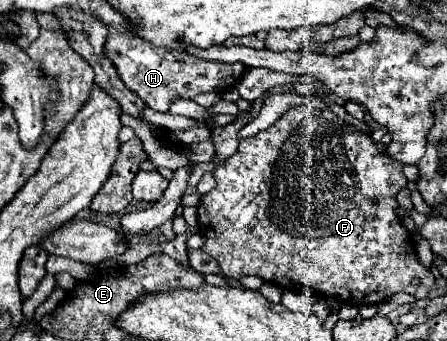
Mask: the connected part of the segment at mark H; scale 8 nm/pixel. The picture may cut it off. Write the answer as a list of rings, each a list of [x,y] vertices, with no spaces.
[[[111,31],[107,37],[107,43],[105,43],[105,53],[117,67],[119,77],[123,79],[127,89],[137,93],[147,103],[147,107],[161,111],[161,113],[165,113],[169,109],[169,103],[175,97],[191,99],[205,91],[223,93],[231,87],[235,87],[239,83],[239,77],[245,71],[243,63],[225,65],[225,63],[215,63],[215,61],[203,61],[203,59],[191,57],[183,51],[155,47],[155,45],[147,43],[145,39],[139,39],[139,35],[131,35],[131,33]]]

